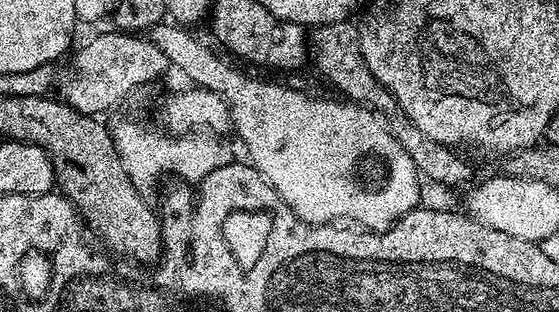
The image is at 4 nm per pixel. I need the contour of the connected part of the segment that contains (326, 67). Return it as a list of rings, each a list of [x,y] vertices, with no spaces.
[[[356,22],[324,23],[321,27],[312,28],[307,38],[311,48],[312,62],[317,62],[321,75],[333,87],[338,87],[340,94],[350,103],[359,107],[366,107],[371,112],[380,113],[382,116],[396,112],[398,106],[393,100],[393,94],[367,69],[363,61],[363,53],[359,45],[360,26]]]

